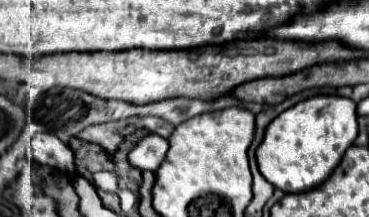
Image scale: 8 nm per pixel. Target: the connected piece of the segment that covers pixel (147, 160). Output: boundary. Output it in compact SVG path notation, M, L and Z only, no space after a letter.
M150 134L136 144L136 148L130 152L128 160L132 166L136 166L140 170L154 172L164 162L168 148L170 148L170 144L166 138L162 138L158 134Z

